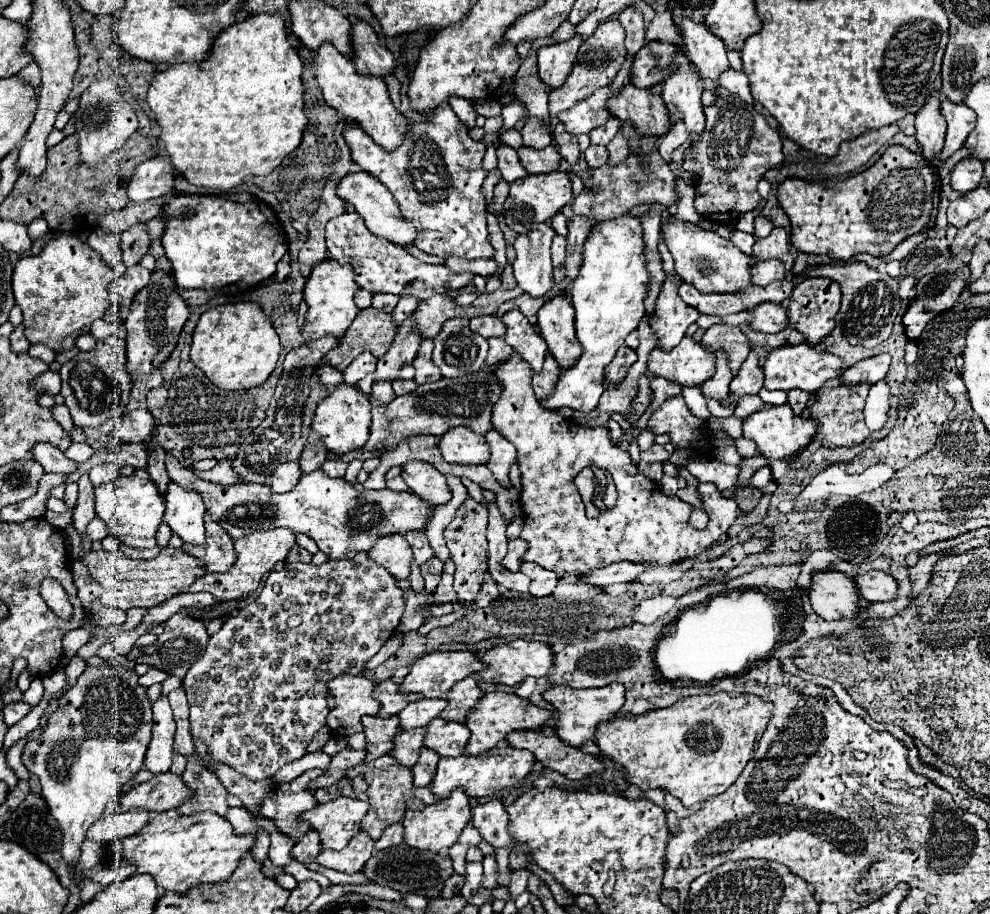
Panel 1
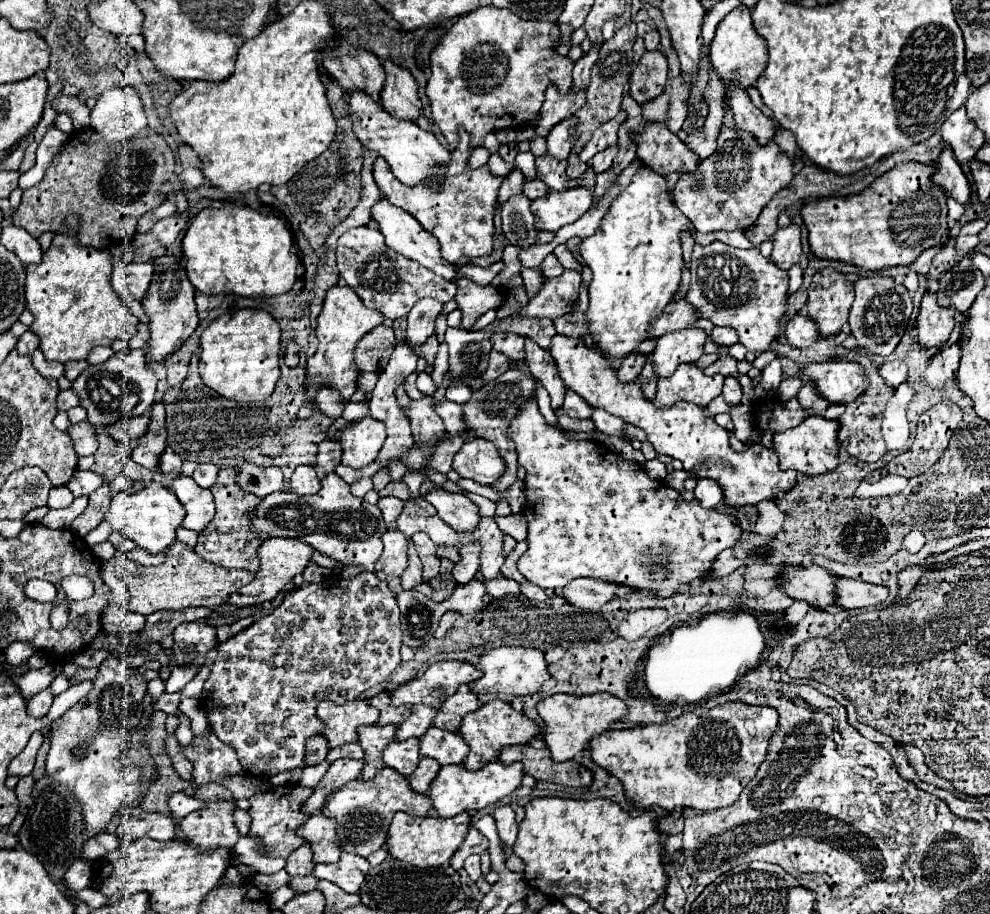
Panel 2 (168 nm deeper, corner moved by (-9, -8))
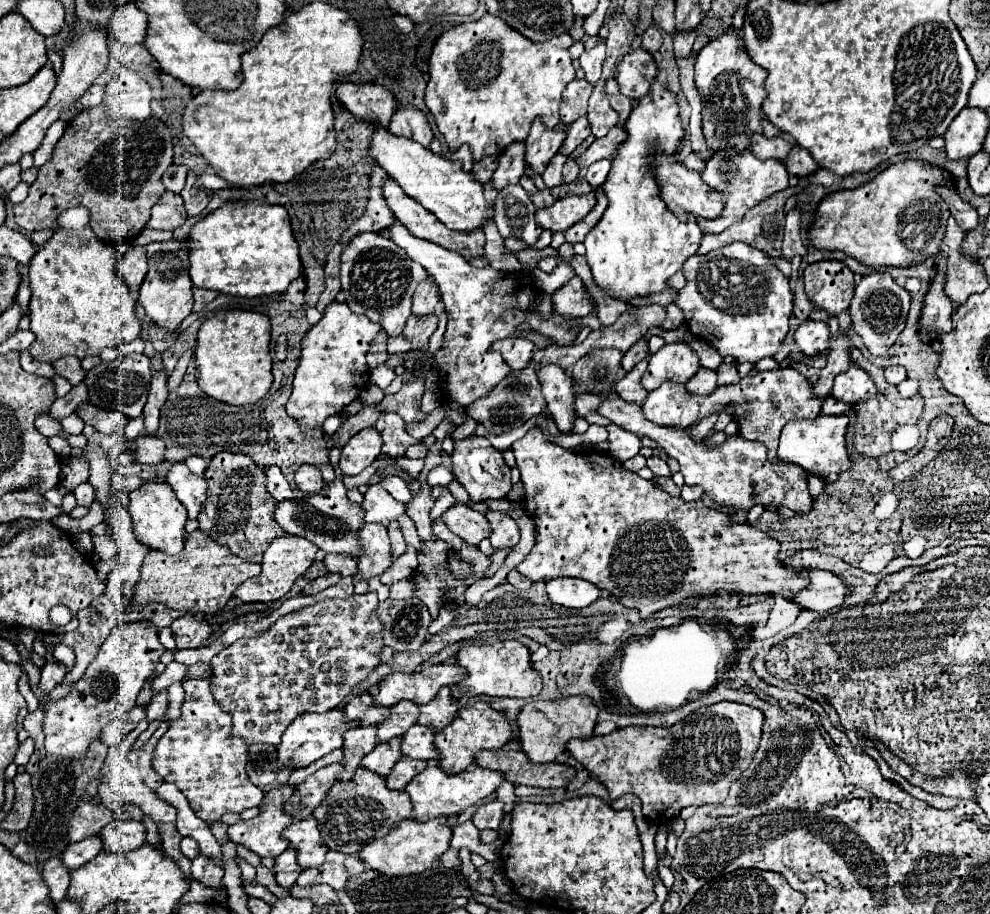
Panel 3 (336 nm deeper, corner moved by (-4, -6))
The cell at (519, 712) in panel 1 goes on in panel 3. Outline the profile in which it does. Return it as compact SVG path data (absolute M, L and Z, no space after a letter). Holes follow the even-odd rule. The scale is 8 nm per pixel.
M484 700L468 704L458 712L458 716L452 720L450 726L436 732L436 748L440 750L440 766L444 768L446 774L464 772L468 766L474 764L474 756L480 750L498 750L504 744L508 744L512 736L514 736L512 726L502 712L494 710Z

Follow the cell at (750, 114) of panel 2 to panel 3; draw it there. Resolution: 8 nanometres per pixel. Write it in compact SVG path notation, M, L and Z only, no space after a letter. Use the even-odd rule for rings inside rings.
M750 134L750 150L756 154L756 158L766 160L766 158L776 158L776 160L786 160L788 150L792 148L792 142L788 142L782 134L774 138L766 138L764 134Z

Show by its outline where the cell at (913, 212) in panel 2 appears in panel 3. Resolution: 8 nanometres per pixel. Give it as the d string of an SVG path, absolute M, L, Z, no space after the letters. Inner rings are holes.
M920 160L892 164L860 188L828 194L816 208L810 242L818 250L840 250L870 268L920 264L940 250L950 216L946 202L936 194L938 184L946 184L938 166Z

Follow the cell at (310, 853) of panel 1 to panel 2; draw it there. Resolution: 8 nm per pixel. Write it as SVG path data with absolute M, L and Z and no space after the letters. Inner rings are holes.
M303 844L293 854L289 854L287 866L285 866L289 876L307 876L307 874L311 874L313 868L315 868L315 862L313 862L311 856L313 856L313 852L311 852L309 844Z

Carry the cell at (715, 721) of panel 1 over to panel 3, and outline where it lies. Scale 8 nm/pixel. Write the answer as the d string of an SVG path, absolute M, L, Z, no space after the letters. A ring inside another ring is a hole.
M718 702L700 708L670 728L626 726L606 736L568 742L568 752L618 800L626 792L642 800L648 820L662 824L672 820L686 806L720 804L726 800L732 782L750 766L762 736L764 714L758 708L738 702Z

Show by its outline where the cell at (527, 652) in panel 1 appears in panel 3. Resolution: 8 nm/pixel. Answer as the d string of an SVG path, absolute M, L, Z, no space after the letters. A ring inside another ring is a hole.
M504 640L482 646L466 646L456 654L456 662L468 670L468 678L452 686L454 698L500 696L500 698L534 698L542 690L542 676L532 668L530 650L518 640Z

